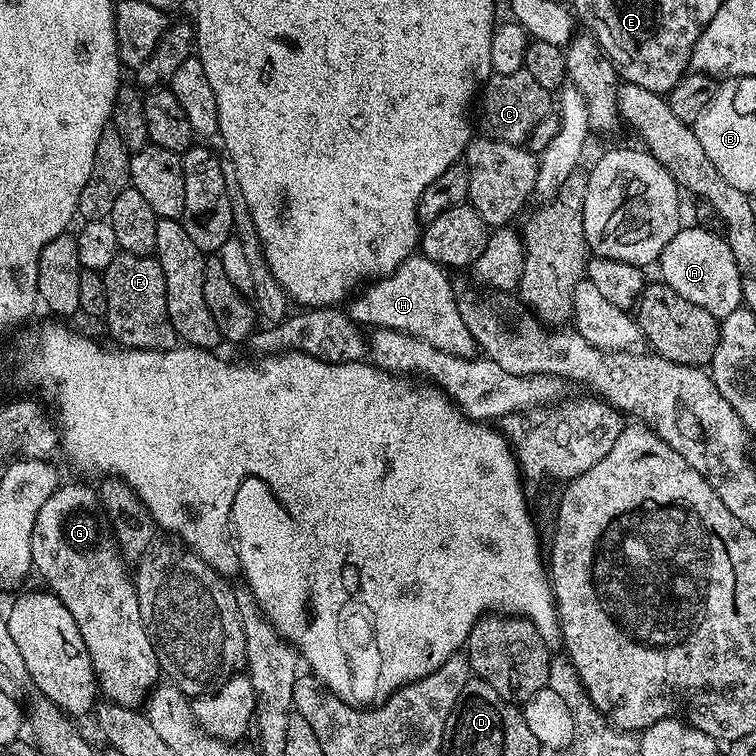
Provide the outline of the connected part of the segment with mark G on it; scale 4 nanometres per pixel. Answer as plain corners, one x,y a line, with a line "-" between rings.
61,483
54,490
54,494
50,494
50,498
46,498
46,502
42,506
42,510
38,510
38,522
34,522
34,534
32,535
32,566
33,569
45,580
47,587
53,596
57,596
66,606
66,610
70,610
70,614
74,618
74,622
78,626
78,630
82,634
82,642
86,642
86,650
90,654
90,662
92,668
96,672
96,683
98,692
105,701
121,704
127,708
136,708
145,703
146,697
151,693
154,685
161,679
160,663
154,654
154,646
150,642
150,638
144,629
144,619
138,610
138,594
136,593
136,585
133,577
124,567
126,561
119,548
116,547
116,539
112,536
112,525
104,510
100,506
100,498
95,487
87,488
84,484
64,484

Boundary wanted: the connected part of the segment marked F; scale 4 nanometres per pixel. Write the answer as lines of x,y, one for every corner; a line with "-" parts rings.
117,251
114,262
104,268
102,275
106,286
106,314
103,319
117,345
146,350
177,347
178,337
166,310
166,278
155,255
135,256

